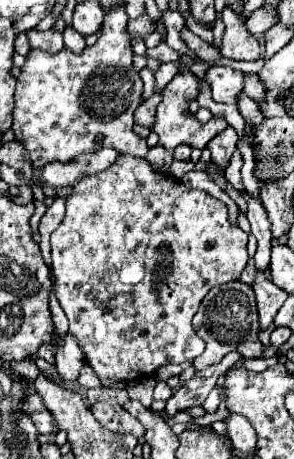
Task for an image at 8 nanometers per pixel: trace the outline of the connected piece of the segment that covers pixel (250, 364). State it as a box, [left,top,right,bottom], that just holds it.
[245,355,277,371]

